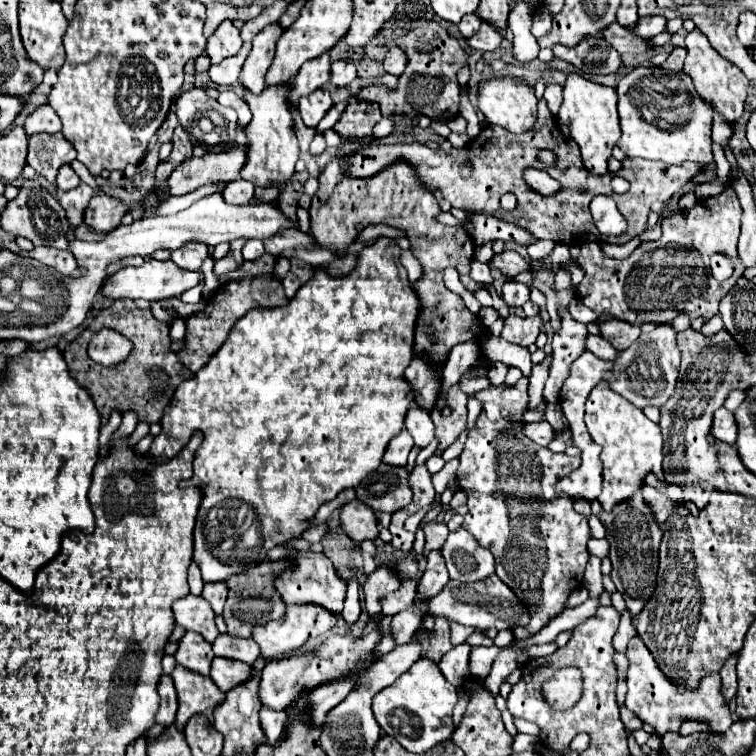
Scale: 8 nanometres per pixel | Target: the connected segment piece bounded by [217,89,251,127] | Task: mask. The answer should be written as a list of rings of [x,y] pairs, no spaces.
[[[231,89],[221,91],[221,95],[219,95],[217,101],[219,101],[221,105],[225,105],[225,107],[233,107],[233,109],[237,111],[237,115],[239,115],[239,125],[241,125],[241,127],[245,127],[245,125],[249,123],[249,119],[251,119],[251,111],[249,111],[247,103],[245,103],[235,91],[231,91]]]

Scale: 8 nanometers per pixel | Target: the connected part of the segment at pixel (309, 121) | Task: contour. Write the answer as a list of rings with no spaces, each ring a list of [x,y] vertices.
[[[317,89],[299,99],[299,113],[307,127],[317,127],[317,123],[325,117],[325,113],[333,107],[327,89]]]

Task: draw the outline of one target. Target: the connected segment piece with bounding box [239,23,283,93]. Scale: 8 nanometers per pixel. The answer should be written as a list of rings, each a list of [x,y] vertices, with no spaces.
[[[271,23],[255,35],[253,49],[251,49],[251,53],[243,65],[241,77],[239,77],[239,83],[243,87],[247,87],[249,91],[261,93],[265,89],[265,75],[273,63],[275,45],[277,45],[277,39],[281,37],[281,33],[283,33],[283,29],[279,27],[279,23]]]

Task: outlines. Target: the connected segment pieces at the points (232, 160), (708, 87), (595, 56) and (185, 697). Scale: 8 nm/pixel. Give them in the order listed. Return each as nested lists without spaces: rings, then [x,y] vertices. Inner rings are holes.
[[[241,137],[241,141],[237,143],[237,147],[233,147],[231,151],[223,151],[223,153],[217,153],[217,155],[203,155],[203,157],[191,157],[191,159],[185,159],[179,167],[175,167],[175,171],[169,175],[169,179],[165,181],[167,185],[167,191],[159,189],[159,187],[153,187],[141,201],[133,203],[131,209],[139,209],[141,205],[145,205],[149,201],[149,197],[161,201],[165,197],[173,197],[173,195],[185,195],[185,193],[191,193],[203,185],[211,185],[211,183],[219,183],[219,181],[235,181],[239,177],[239,171],[241,167],[245,165],[245,137]]]
[[[693,29],[691,33],[687,33],[685,37],[685,49],[687,49],[687,59],[683,65],[683,71],[693,79],[697,93],[711,103],[713,109],[717,109],[719,113],[723,113],[723,117],[733,123],[743,115],[745,109],[745,99],[747,99],[747,87],[749,87],[749,79],[745,79],[743,71],[733,65],[731,61],[727,61],[723,55],[719,55],[719,51],[715,51],[709,43],[709,39],[699,31]]]
[[[583,37],[575,47],[555,45],[553,53],[583,73],[613,73],[621,65],[621,55],[605,39],[595,37]]]
[[[177,665],[171,677],[179,697],[175,727],[183,731],[189,717],[195,713],[203,713],[213,721],[213,707],[223,701],[223,691],[209,677],[193,673],[183,665]]]

